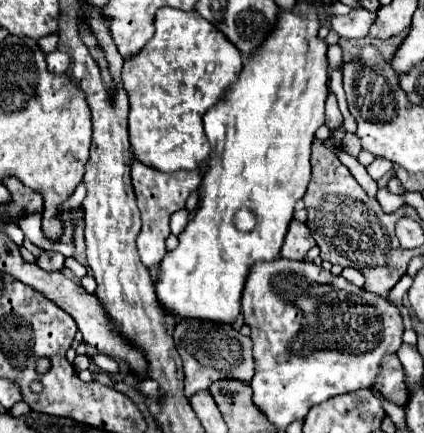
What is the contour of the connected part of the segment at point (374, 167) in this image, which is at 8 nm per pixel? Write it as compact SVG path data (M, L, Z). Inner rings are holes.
M375 159L369 167L367 167L367 173L371 175L371 179L379 179L379 177L383 177L387 171L391 171L393 169L393 163L391 161L387 161L387 159Z

